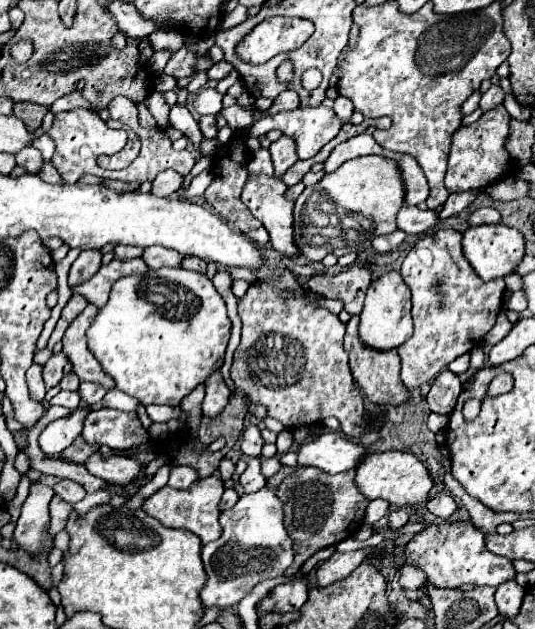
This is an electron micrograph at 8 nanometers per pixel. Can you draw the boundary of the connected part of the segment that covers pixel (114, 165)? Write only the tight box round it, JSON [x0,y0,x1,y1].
[97,120,140,169]

